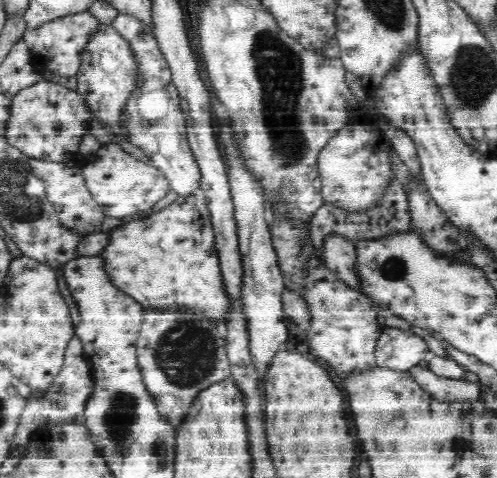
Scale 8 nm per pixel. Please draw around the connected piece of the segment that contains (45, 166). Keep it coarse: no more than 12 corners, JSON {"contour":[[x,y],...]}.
{"contour":[[80,160],[26,164],[44,181],[64,228],[100,232],[106,213],[88,190]]}

